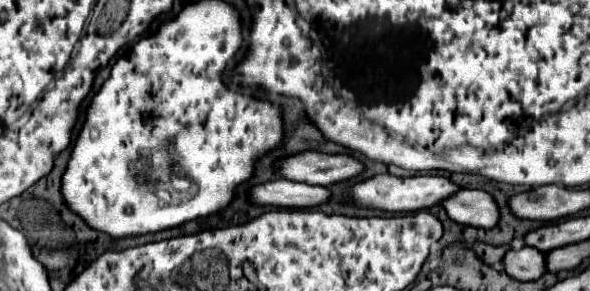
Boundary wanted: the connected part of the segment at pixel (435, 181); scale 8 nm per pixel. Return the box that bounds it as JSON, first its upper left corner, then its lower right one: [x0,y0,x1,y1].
[351,175,461,213]

